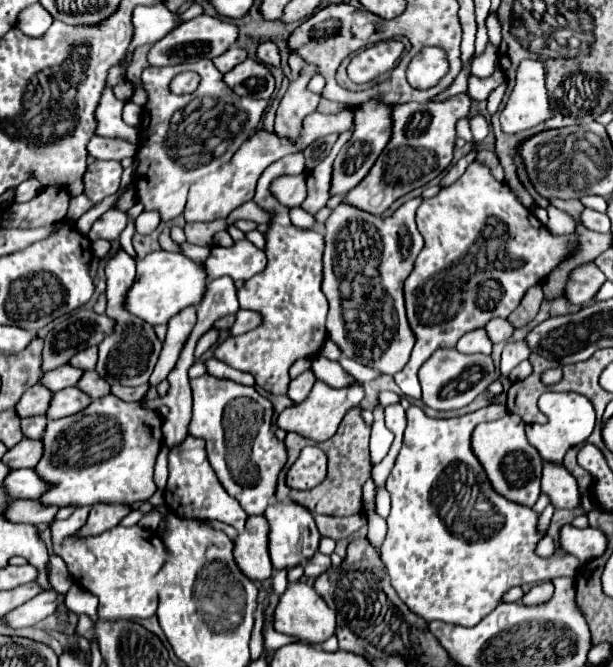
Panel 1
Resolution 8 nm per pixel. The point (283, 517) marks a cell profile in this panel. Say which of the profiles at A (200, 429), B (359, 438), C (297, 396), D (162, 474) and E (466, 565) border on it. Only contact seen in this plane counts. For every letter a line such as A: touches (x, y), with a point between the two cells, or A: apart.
A: touches (268, 505)
B: touches (297, 503)
C: apart
D: apart
E: apart

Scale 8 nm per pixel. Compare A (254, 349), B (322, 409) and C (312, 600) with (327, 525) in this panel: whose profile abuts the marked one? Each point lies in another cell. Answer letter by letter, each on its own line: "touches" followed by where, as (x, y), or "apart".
A: apart
B: apart
C: apart

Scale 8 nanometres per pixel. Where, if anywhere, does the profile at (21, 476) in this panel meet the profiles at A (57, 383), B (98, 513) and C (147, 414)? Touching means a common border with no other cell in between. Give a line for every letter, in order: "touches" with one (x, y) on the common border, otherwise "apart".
A: apart
B: apart
C: touches (46, 479)

